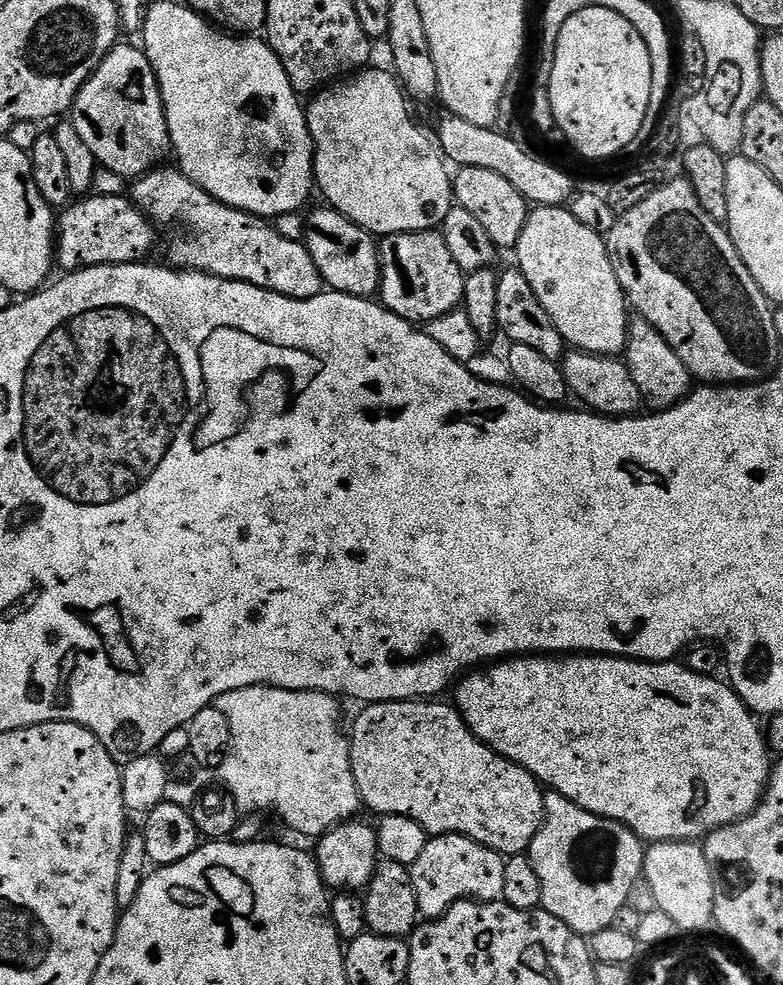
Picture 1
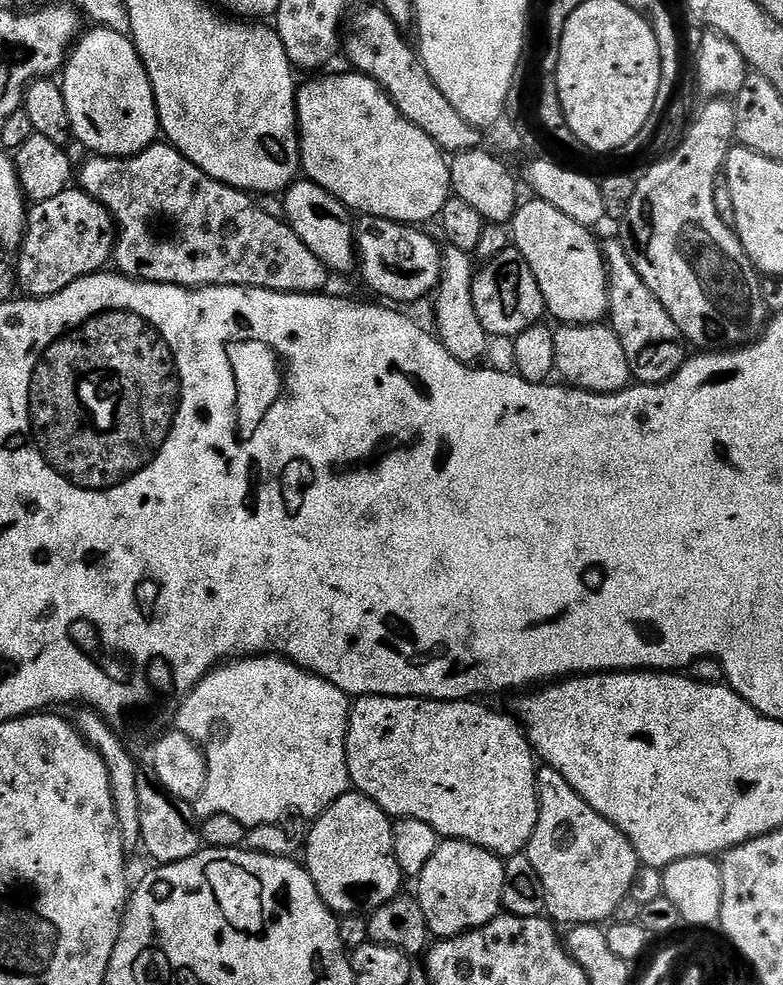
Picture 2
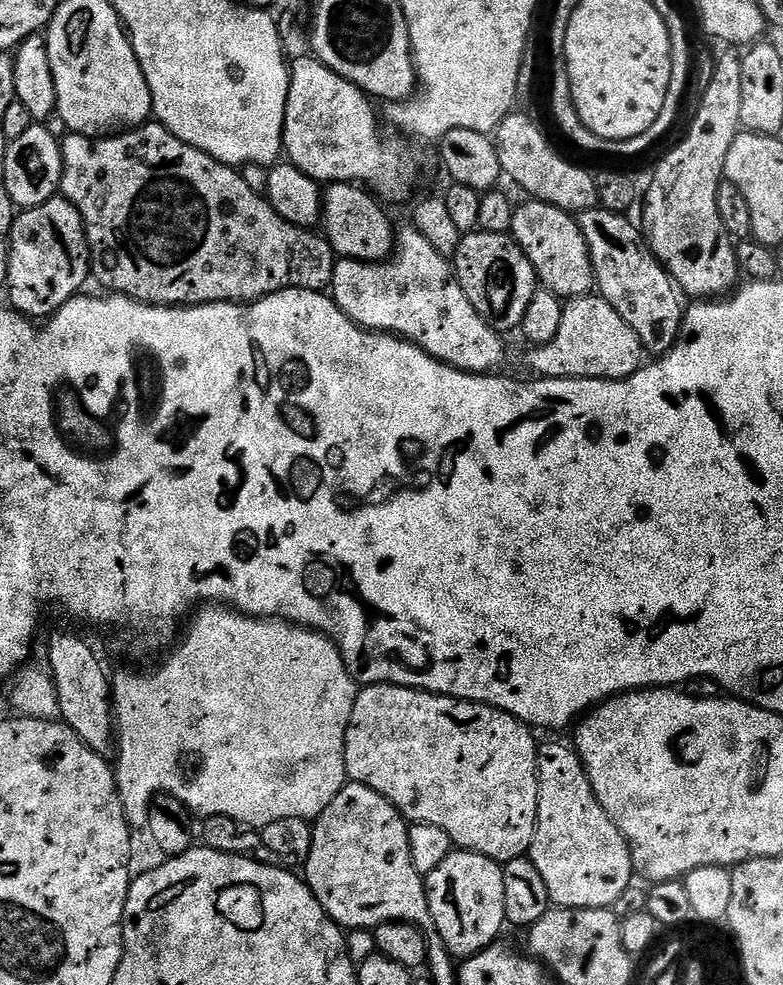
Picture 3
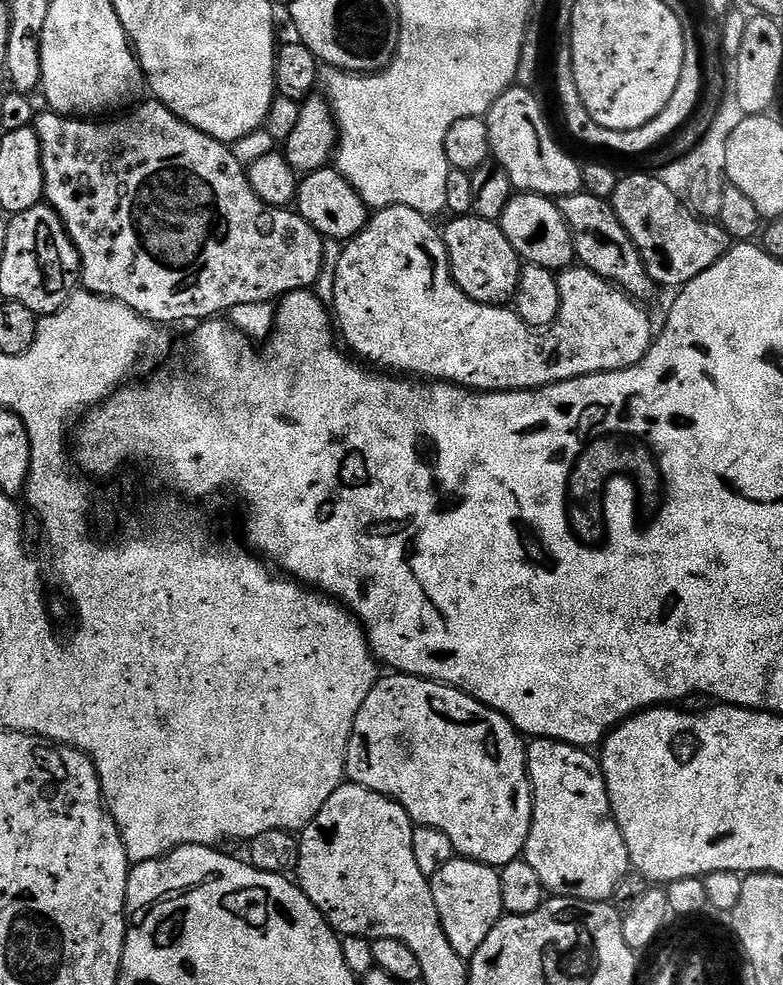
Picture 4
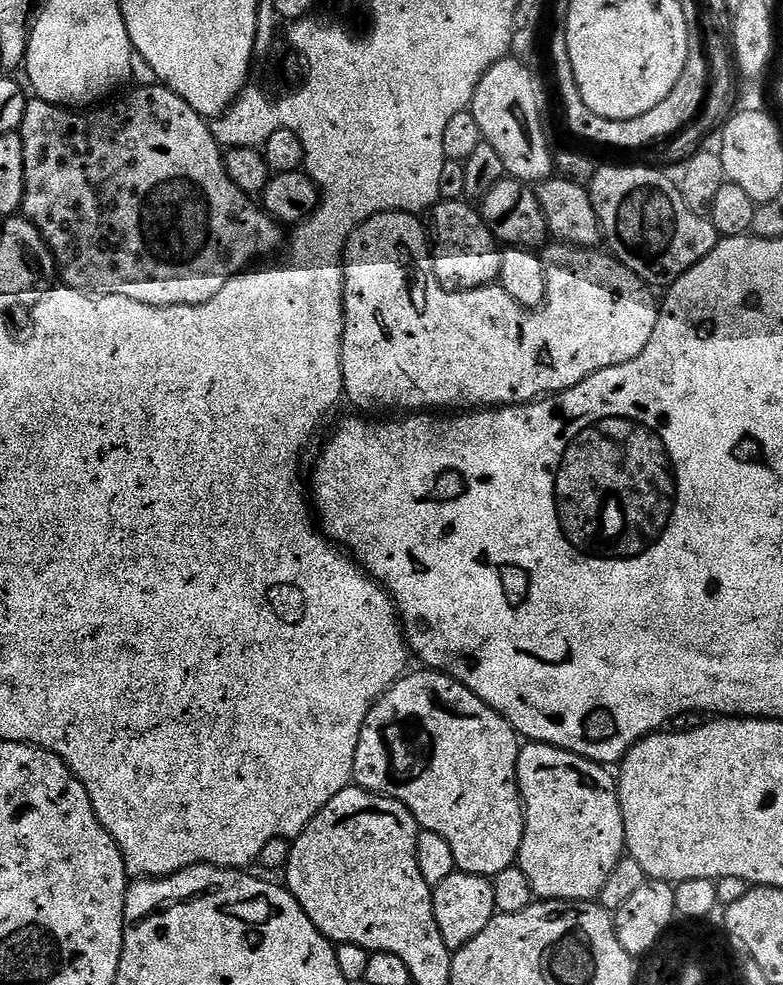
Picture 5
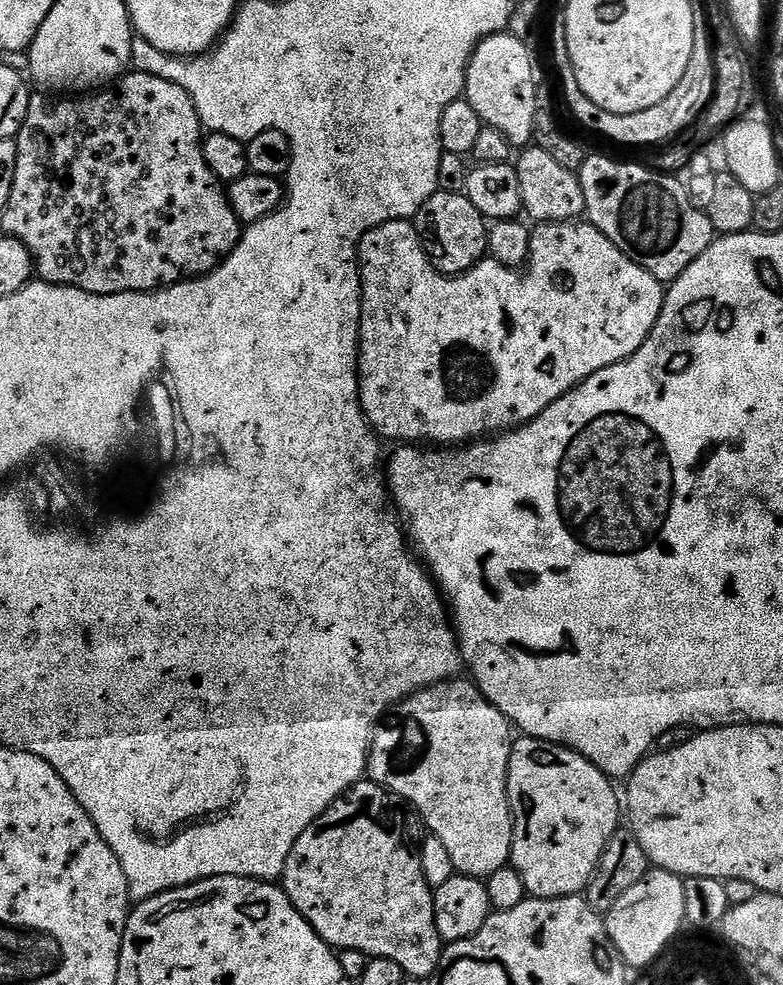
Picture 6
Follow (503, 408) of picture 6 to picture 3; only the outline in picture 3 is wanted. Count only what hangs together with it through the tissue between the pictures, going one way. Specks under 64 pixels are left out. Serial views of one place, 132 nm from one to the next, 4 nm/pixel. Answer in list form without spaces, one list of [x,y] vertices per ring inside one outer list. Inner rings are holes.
[[[413,226],[401,230],[394,251],[379,264],[337,259],[330,285],[336,305],[361,328],[411,340],[435,360],[464,372],[488,374],[504,360],[501,333],[491,328],[462,294],[449,257],[439,253]],[[598,294],[577,296],[564,304],[562,326],[548,344],[531,349],[528,364],[535,375],[554,380],[624,380],[639,370],[646,360],[638,334],[622,319],[622,314]]]

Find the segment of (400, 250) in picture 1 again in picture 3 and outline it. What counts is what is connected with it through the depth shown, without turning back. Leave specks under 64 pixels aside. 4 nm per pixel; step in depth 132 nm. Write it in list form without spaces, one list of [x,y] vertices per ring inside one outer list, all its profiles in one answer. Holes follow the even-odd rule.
[[[359,183],[329,184],[323,189],[322,232],[332,251],[345,260],[379,264],[394,251],[392,220],[384,213],[385,205],[367,187]]]

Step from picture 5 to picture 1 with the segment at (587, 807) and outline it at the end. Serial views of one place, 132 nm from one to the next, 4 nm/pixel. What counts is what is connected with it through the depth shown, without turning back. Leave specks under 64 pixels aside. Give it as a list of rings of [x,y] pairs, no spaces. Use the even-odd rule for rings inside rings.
[[[549,791],[544,798],[544,820],[540,823],[538,834],[532,839],[526,855],[538,874],[538,882],[542,882],[544,911],[566,922],[570,930],[590,938],[598,934],[598,930],[613,927],[622,906],[626,906],[633,899],[632,891],[635,890],[636,883],[639,880],[641,883],[642,880],[646,848],[640,837],[635,836],[620,821],[607,820],[605,816],[599,816],[590,810],[582,810],[582,806],[570,802],[570,798]]]

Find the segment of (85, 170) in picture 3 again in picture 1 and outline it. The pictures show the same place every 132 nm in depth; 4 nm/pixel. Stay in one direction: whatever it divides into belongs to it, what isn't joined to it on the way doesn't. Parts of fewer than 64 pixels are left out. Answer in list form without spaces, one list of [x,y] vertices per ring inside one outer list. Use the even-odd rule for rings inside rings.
[[[157,166],[143,176],[133,179],[130,199],[136,207],[144,211],[144,215],[168,236],[167,263],[177,270],[207,272],[223,280],[237,280],[243,284],[253,284],[259,288],[269,288],[283,296],[295,300],[309,300],[325,291],[326,285],[318,266],[314,266],[314,258],[310,254],[307,243],[291,240],[282,234],[267,219],[251,216],[237,208],[218,202],[202,186],[198,186],[179,167],[164,168]]]

